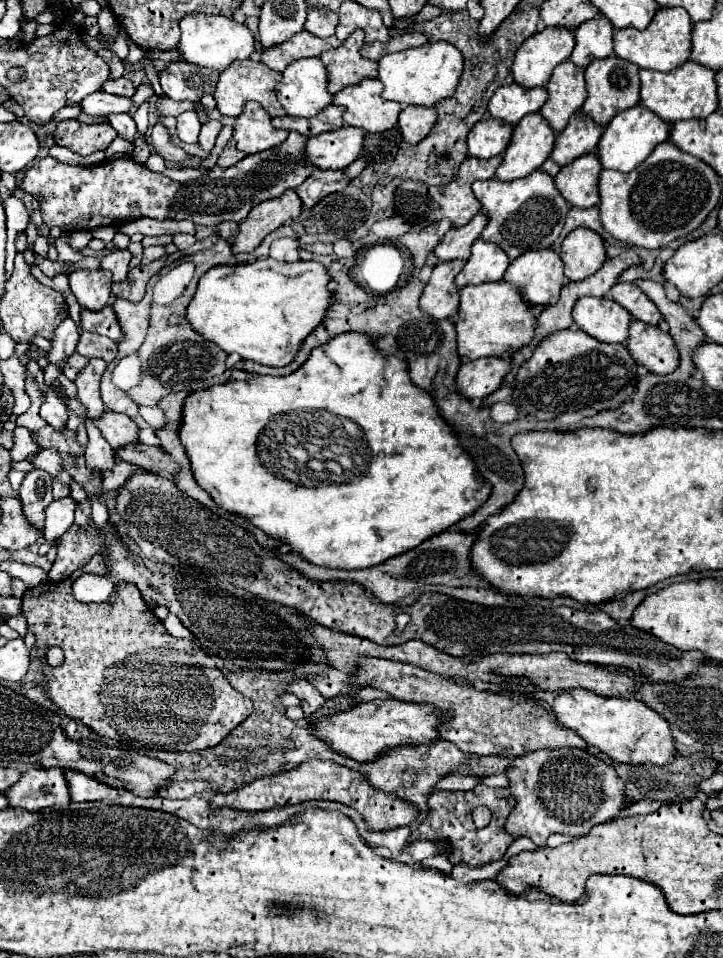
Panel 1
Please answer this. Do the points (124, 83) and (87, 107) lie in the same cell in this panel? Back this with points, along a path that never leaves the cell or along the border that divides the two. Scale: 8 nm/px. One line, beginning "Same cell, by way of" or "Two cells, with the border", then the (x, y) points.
Two cells, with the border (102, 90), (104, 92), (108, 92), (108, 94), (115, 94), (116, 96), (131, 98)

